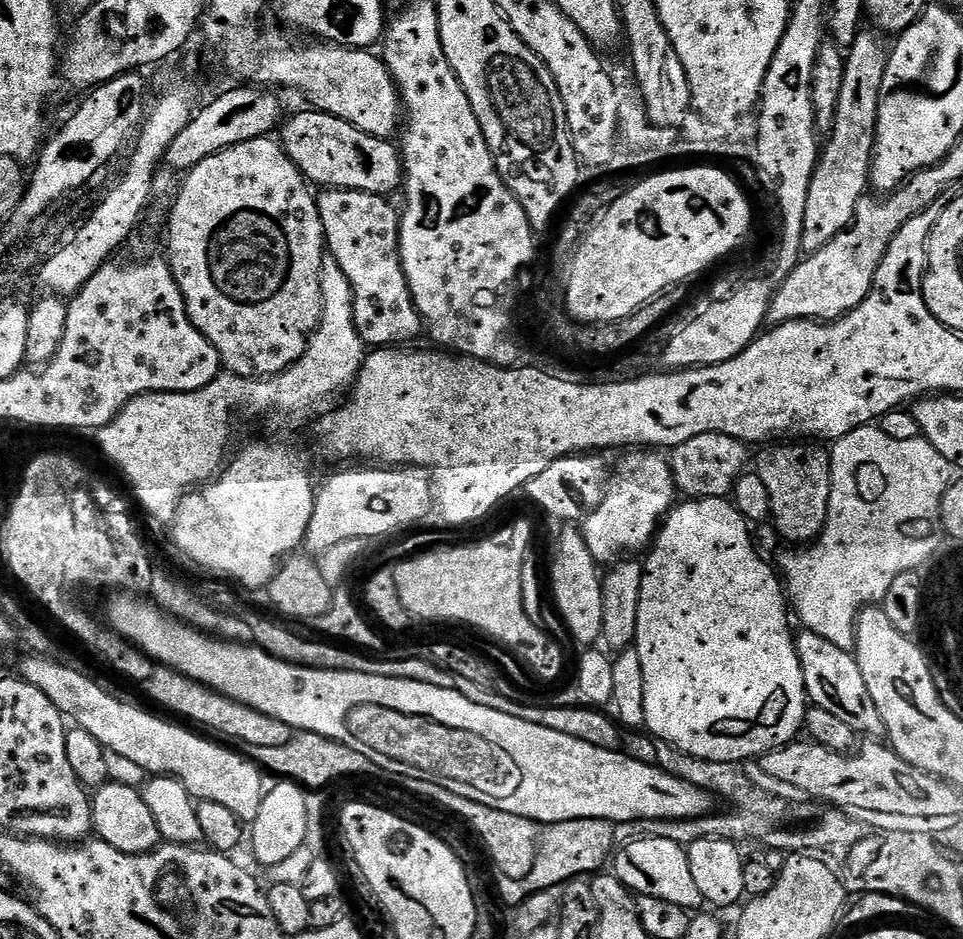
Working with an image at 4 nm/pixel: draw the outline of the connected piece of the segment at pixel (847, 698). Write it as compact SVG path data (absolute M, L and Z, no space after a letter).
M807 630L801 633L796 636L796 653L800 659L804 691L807 692L809 701L815 707L835 714L858 734L864 735L865 732L868 738L883 737L884 723L878 714L878 706L874 706L874 698L870 698L870 690L866 690L866 682L855 655L834 646L834 642L826 642L822 634Z

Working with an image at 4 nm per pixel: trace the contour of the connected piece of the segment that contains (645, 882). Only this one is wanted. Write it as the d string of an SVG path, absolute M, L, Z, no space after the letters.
M648 836L645 840L632 840L624 849L614 856L614 875L623 882L629 893L662 898L662 902L674 902L674 906L682 906L696 910L705 903L694 877L690 875L690 862L685 845L676 840L667 840L664 836Z

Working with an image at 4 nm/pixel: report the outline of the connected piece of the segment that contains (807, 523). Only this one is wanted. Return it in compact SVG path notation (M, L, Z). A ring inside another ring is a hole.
M776 442L764 446L754 456L754 471L760 475L770 494L771 523L776 523L780 536L792 546L811 545L824 528L826 514L834 507L832 503L832 458L827 447L816 442Z

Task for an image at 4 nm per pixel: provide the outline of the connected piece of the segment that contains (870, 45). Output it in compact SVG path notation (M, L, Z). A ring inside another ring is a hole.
M861 31L846 52L844 78L841 94L838 96L836 116L833 118L833 124L826 136L828 141L823 141L820 149L816 169L812 172L810 194L806 198L806 222L802 222L802 246L804 252L808 254L822 250L822 246L826 246L826 242L830 242L843 228L847 228L848 223L854 218L854 210L858 206L860 197L865 195L870 184L872 151L876 145L876 119L880 109L880 98L884 92L884 75L888 65L886 47L884 48L883 42L879 40L881 37L875 31L872 32Z

